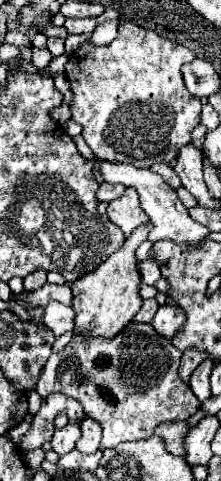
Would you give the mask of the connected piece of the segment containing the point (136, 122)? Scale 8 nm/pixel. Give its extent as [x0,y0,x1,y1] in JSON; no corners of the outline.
[66,21,202,167]

